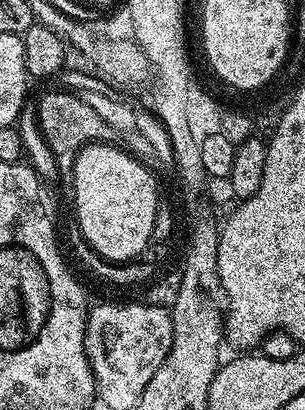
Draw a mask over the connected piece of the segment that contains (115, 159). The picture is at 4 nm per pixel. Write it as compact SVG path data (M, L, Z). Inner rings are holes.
M109 142L89 144L75 158L71 187L73 204L77 207L75 226L86 243L99 254L130 255L149 237L151 182L149 176L133 163L133 155L124 147Z

